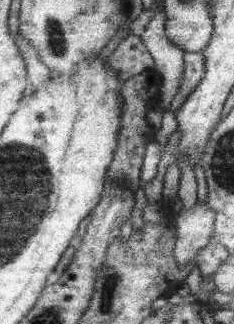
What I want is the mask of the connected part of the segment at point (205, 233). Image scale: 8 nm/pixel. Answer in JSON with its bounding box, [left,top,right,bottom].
[176,198,216,265]

